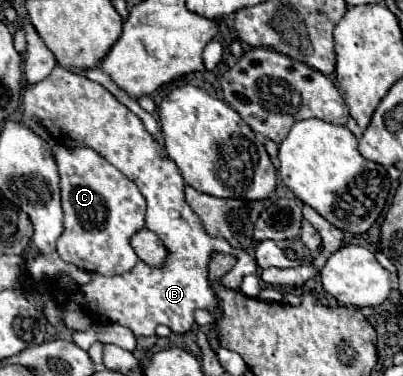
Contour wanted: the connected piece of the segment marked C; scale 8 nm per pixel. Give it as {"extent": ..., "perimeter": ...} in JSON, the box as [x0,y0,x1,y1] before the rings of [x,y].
{"extent":[55,145,145,275],"perimeter":[[[59,145],[55,149],[55,159],[61,175],[61,201],[63,201],[63,235],[57,241],[57,253],[65,263],[73,263],[79,269],[101,273],[101,275],[115,275],[125,273],[135,267],[139,257],[131,247],[131,235],[145,227],[145,199],[139,193],[137,185],[129,181],[121,171],[117,171],[109,161],[105,161],[97,151],[87,147],[65,147]]]}

